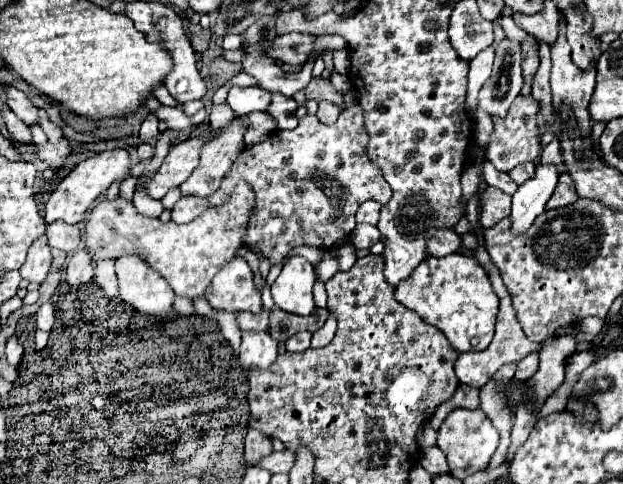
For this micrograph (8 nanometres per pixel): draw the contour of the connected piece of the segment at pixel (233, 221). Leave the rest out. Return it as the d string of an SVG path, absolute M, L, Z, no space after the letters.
M240 181L226 203L220 207L208 207L194 221L178 225L174 221L162 223L160 219L146 217L138 213L130 201L116 197L114 201L102 201L88 213L84 245L92 263L102 259L118 259L126 253L138 255L168 281L176 295L196 299L206 295L214 275L244 247L254 205L256 195L252 187L246 181Z

